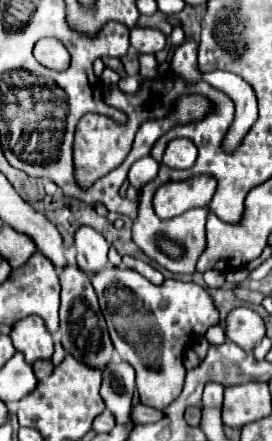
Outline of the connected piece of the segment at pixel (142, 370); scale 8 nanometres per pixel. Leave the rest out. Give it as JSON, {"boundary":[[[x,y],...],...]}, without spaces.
{"boundary":[[[111,264],[91,276],[91,284],[99,296],[117,354],[137,372],[141,402],[165,410],[183,390],[183,352],[211,326],[219,324],[219,310],[213,298],[193,282],[165,280],[161,286],[155,286],[139,272]]]}

